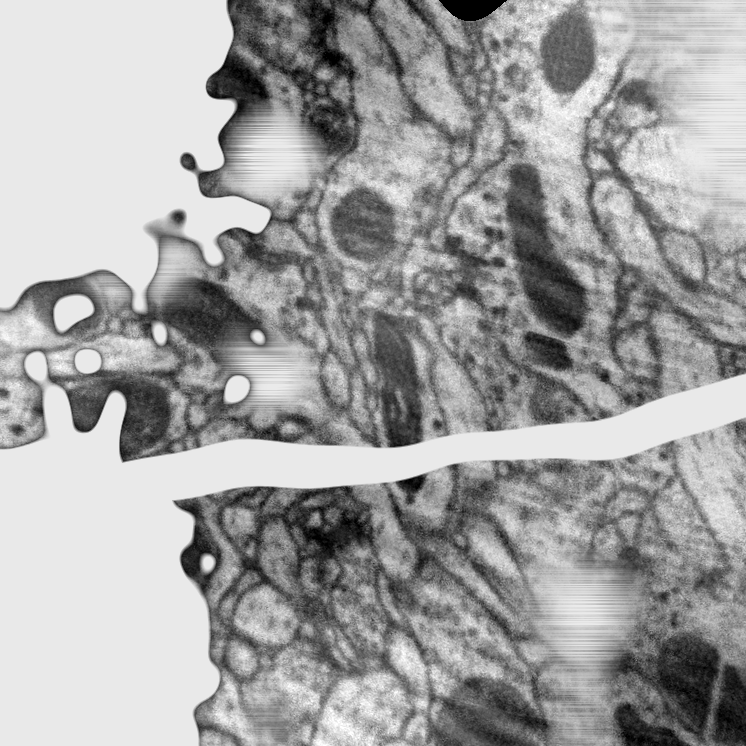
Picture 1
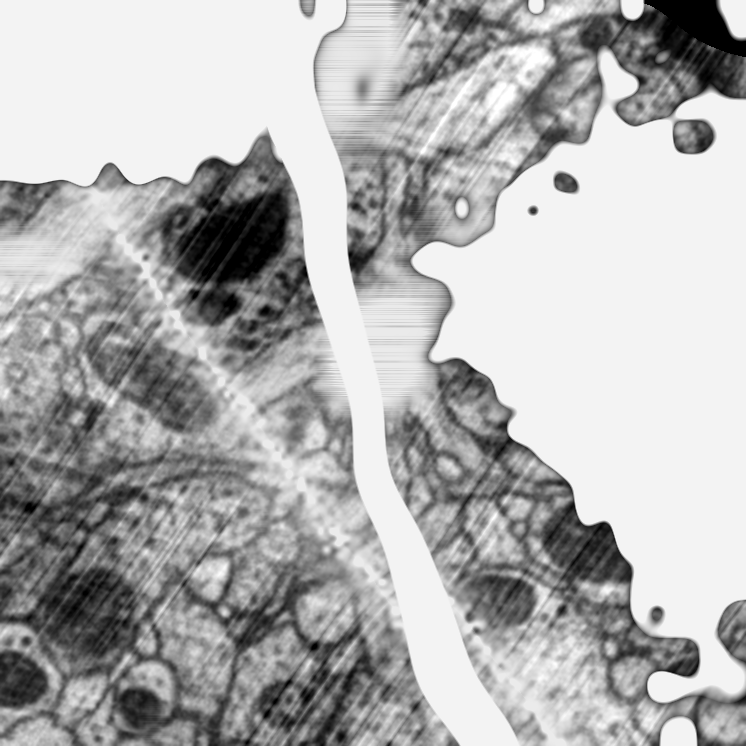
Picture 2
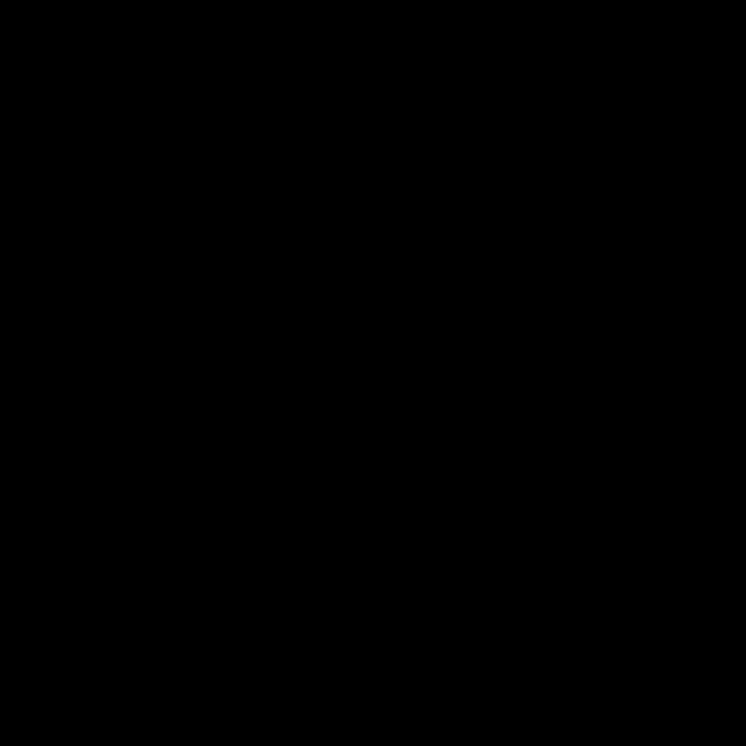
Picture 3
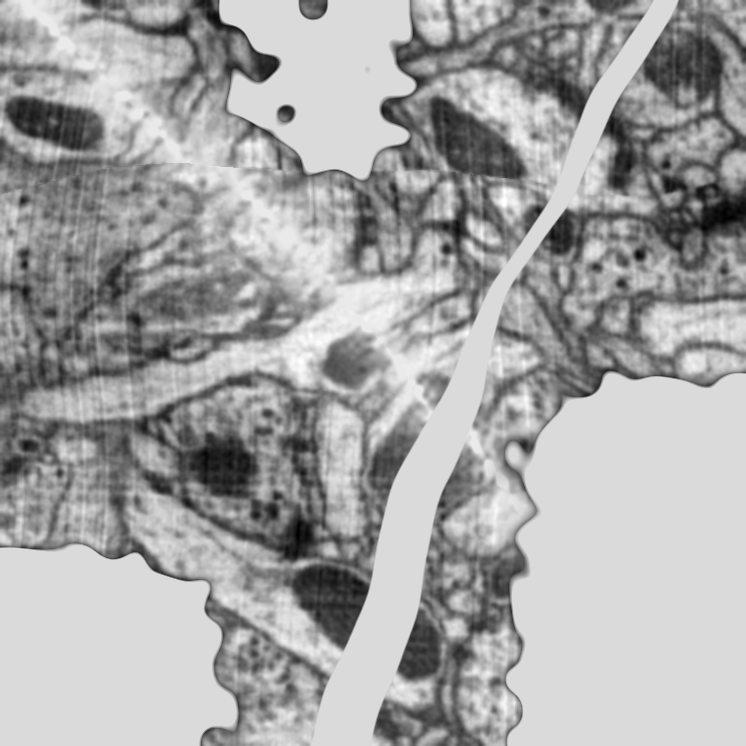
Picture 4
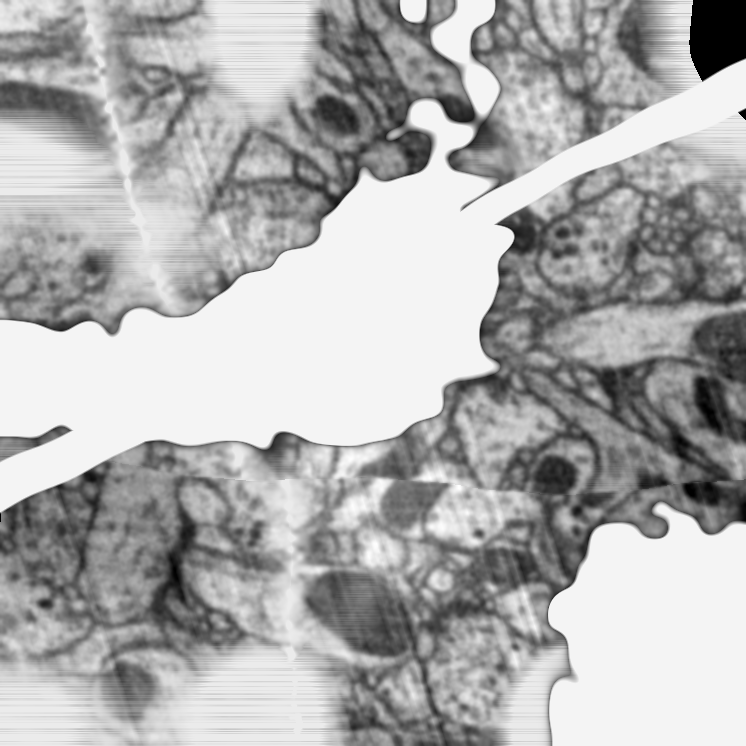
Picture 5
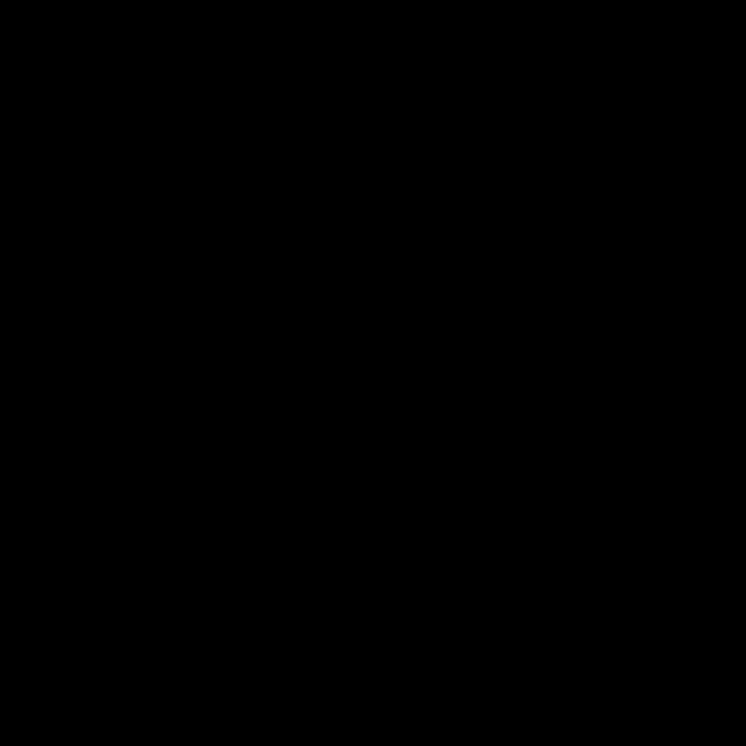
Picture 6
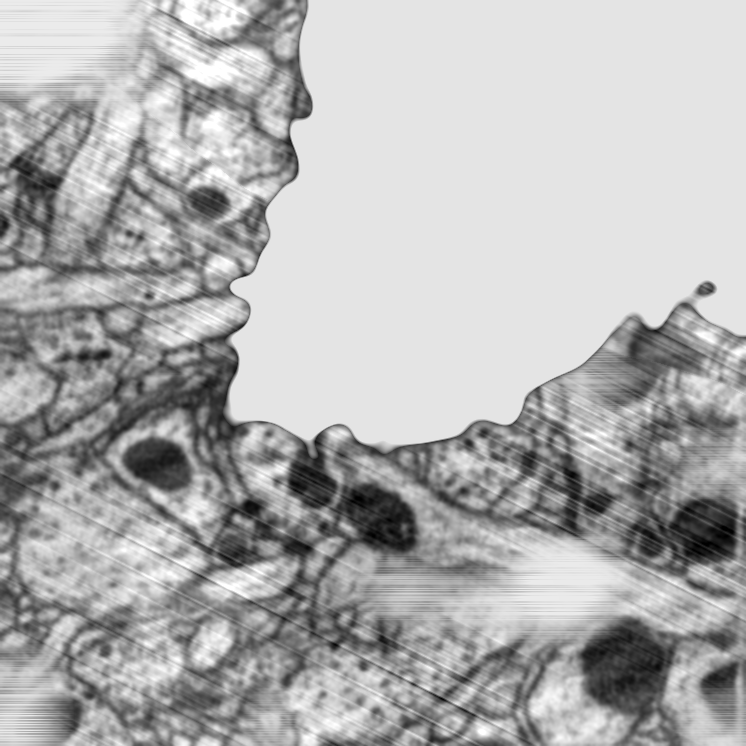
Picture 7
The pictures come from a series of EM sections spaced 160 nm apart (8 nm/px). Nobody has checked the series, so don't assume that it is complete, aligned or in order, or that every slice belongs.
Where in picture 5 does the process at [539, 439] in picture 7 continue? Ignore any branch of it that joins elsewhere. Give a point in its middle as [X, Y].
[203, 503]

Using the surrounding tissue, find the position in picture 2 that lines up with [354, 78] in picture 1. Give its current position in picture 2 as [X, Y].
[542, 134]

